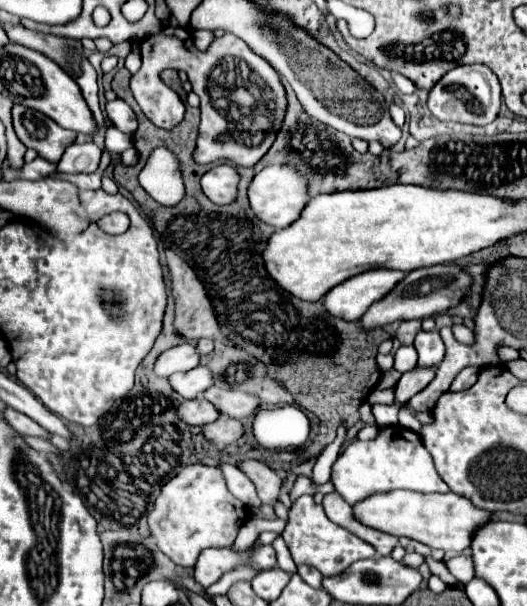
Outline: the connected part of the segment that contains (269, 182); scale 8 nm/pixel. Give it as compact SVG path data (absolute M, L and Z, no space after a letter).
M269 165L261 173L257 173L247 189L251 211L259 221L273 225L275 229L283 229L291 225L301 209L307 205L307 181L289 165Z

